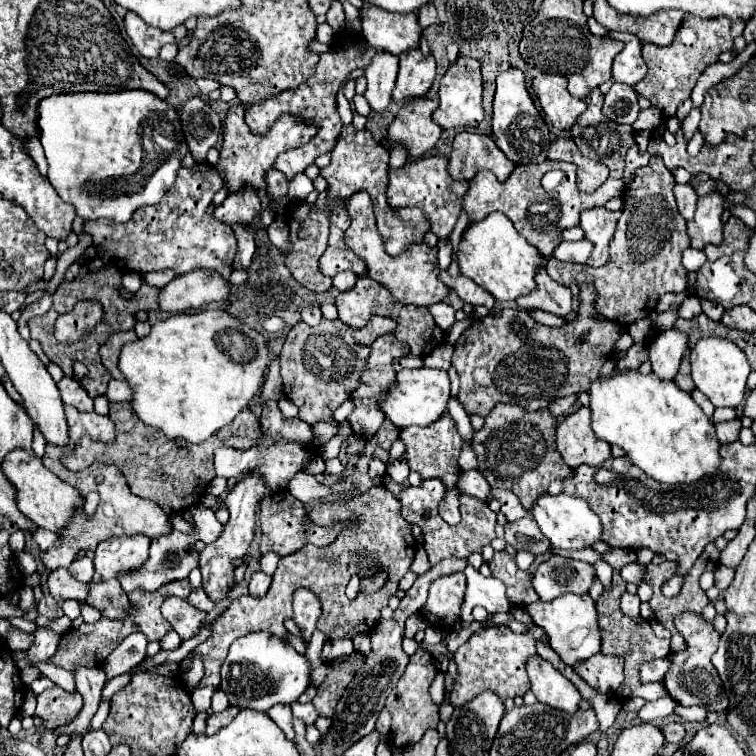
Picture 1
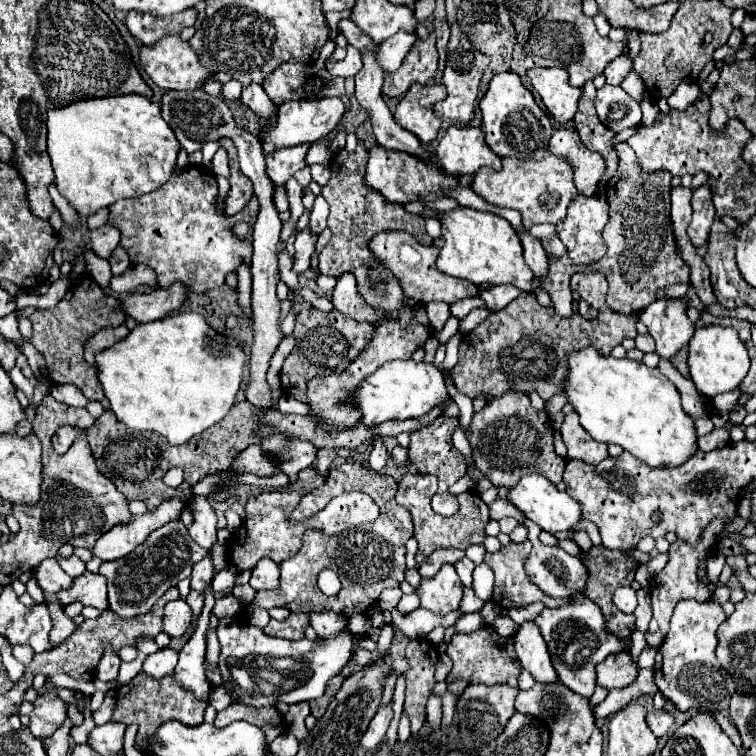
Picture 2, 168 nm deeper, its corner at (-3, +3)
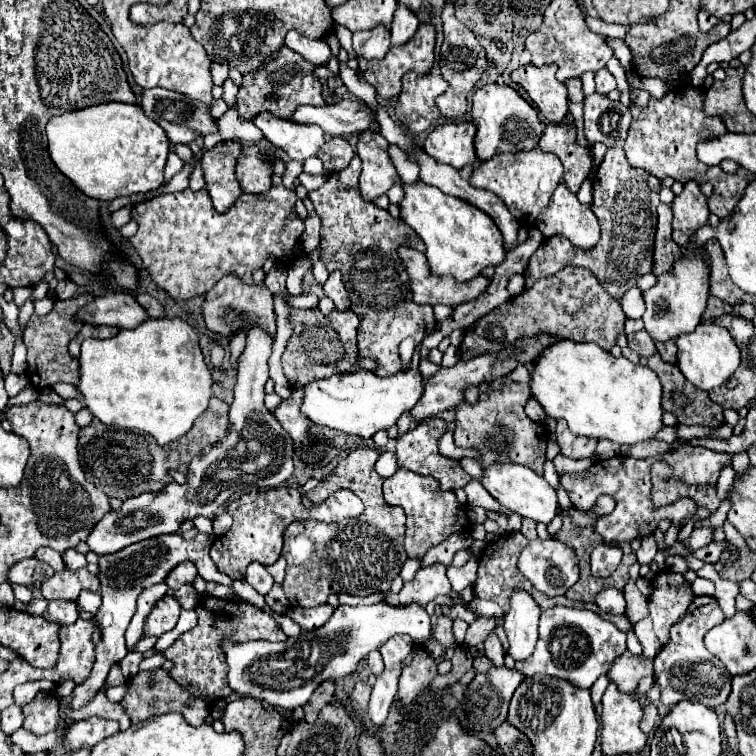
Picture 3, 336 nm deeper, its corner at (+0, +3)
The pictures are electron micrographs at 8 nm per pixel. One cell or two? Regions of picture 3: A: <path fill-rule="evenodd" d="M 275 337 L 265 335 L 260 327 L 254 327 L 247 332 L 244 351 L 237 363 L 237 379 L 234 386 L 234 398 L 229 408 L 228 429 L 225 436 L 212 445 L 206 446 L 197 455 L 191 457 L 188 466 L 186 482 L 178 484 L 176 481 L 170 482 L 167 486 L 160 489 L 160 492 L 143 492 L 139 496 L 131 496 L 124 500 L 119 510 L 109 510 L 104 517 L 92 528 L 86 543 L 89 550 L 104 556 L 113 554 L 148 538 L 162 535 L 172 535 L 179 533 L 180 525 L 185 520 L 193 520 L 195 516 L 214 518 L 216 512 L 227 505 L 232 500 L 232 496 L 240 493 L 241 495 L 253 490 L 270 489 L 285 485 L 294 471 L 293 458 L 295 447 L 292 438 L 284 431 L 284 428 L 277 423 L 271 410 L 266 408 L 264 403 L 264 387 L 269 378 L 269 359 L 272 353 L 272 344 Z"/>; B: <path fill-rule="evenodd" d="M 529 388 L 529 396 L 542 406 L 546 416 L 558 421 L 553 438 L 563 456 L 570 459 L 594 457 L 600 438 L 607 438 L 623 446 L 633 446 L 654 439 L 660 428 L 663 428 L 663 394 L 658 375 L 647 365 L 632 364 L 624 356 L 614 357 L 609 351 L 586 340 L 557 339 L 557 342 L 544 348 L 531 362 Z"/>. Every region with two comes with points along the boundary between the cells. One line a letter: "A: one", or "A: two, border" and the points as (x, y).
A: one
B: two, border (557, 420), (562, 418), (567, 426), (578, 435), (587, 435), (597, 439)

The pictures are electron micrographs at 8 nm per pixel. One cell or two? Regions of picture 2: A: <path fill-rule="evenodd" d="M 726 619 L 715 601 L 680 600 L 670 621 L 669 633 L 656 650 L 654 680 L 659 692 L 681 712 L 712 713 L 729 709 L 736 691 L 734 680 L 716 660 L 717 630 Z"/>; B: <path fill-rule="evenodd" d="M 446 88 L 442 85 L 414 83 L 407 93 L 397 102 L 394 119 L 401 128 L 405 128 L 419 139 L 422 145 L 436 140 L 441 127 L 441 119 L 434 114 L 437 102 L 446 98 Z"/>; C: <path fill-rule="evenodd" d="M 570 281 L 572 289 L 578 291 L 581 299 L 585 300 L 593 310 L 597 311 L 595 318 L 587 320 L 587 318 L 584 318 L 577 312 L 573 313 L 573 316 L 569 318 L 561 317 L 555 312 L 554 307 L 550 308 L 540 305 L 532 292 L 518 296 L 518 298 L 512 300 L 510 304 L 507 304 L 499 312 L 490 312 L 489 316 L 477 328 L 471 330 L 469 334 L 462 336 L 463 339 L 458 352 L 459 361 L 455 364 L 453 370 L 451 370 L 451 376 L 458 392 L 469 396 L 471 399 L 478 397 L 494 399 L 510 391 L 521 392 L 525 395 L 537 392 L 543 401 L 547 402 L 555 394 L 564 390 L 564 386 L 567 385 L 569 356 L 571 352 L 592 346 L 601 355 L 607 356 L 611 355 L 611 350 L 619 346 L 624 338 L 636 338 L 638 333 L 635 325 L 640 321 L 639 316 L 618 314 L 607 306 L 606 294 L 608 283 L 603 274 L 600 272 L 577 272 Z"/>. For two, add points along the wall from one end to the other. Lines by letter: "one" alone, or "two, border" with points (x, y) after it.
A: one
B: one
C: one

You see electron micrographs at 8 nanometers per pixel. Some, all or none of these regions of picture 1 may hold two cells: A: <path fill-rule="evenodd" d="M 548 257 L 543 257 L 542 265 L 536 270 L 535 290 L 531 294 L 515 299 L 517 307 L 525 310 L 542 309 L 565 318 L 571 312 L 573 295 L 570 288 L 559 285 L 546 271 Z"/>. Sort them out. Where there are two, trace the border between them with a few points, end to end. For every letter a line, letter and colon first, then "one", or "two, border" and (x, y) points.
A: one

